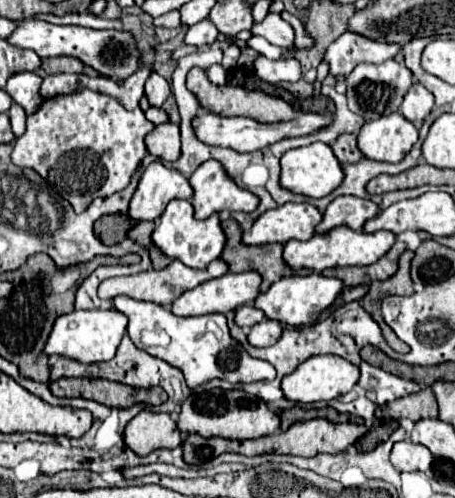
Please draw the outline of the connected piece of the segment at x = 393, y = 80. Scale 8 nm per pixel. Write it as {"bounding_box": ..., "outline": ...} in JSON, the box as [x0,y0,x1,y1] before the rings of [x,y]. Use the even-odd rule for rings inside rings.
{"bounding_box":[346,60,414,120],"outline":[[[386,60],[384,64],[358,64],[352,74],[346,78],[346,96],[348,96],[348,108],[356,114],[360,114],[364,120],[378,120],[380,116],[392,114],[400,108],[402,98],[406,90],[410,88],[410,82],[414,82],[414,74],[396,60]]]}

